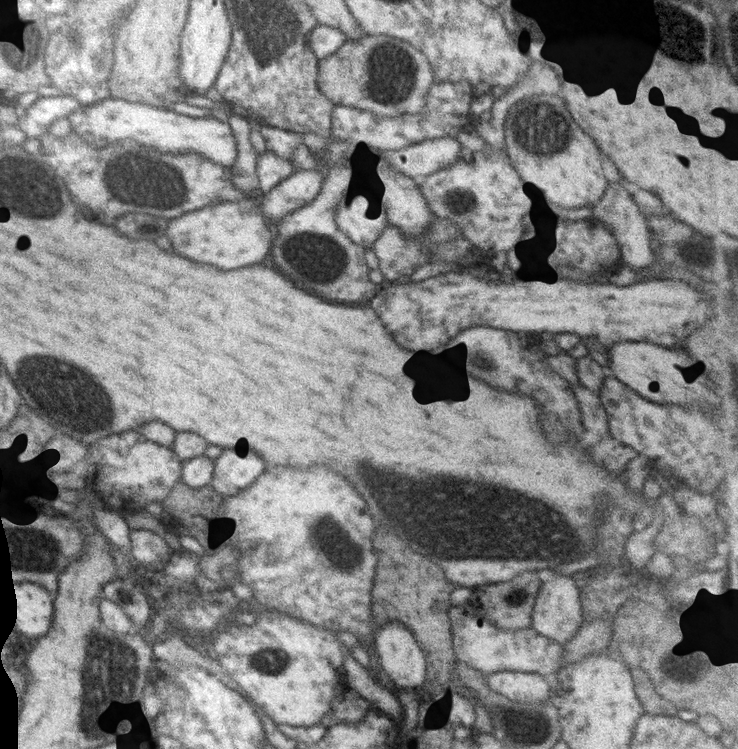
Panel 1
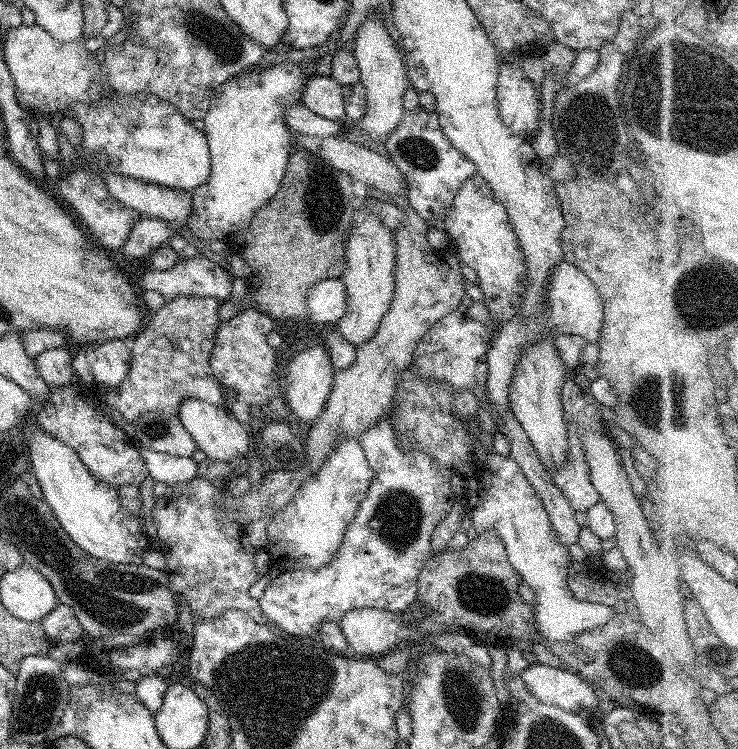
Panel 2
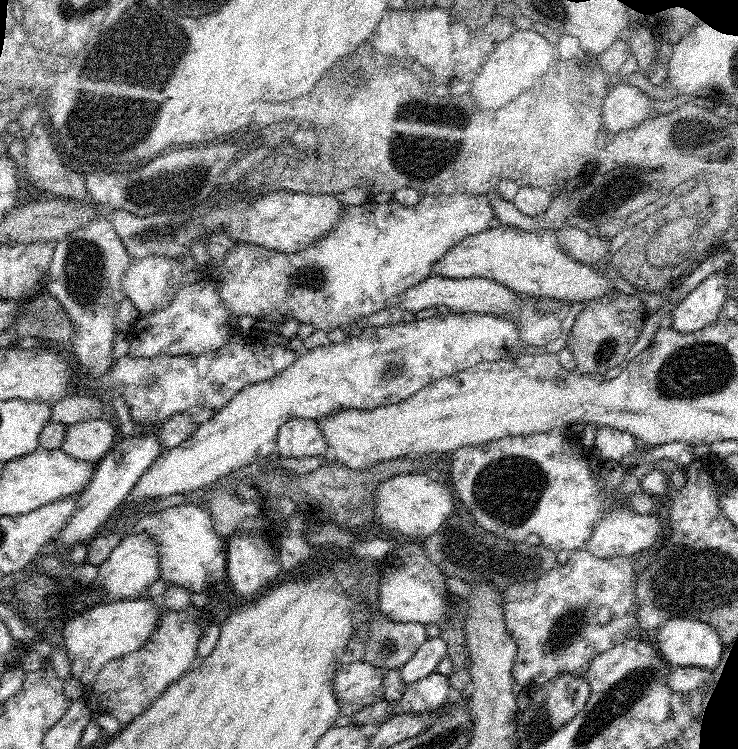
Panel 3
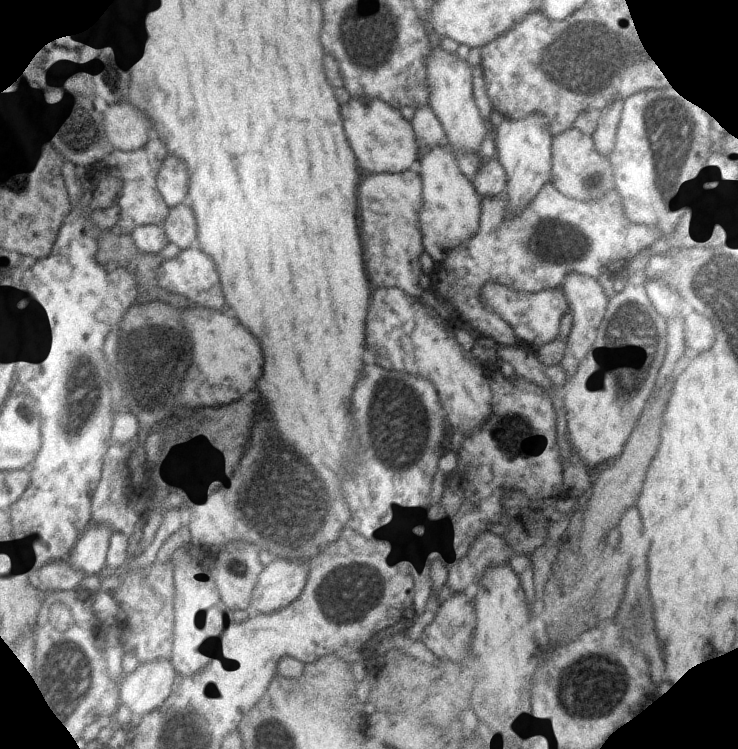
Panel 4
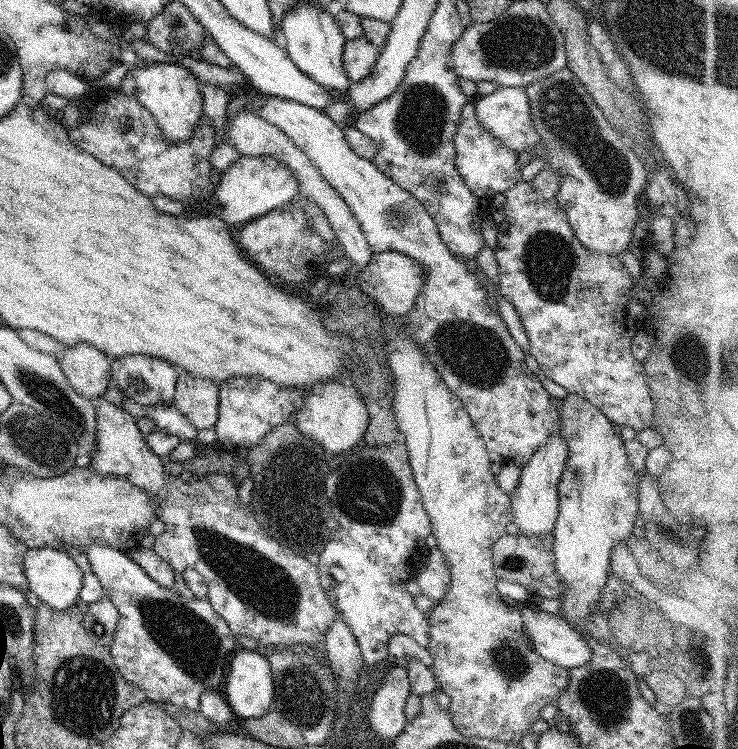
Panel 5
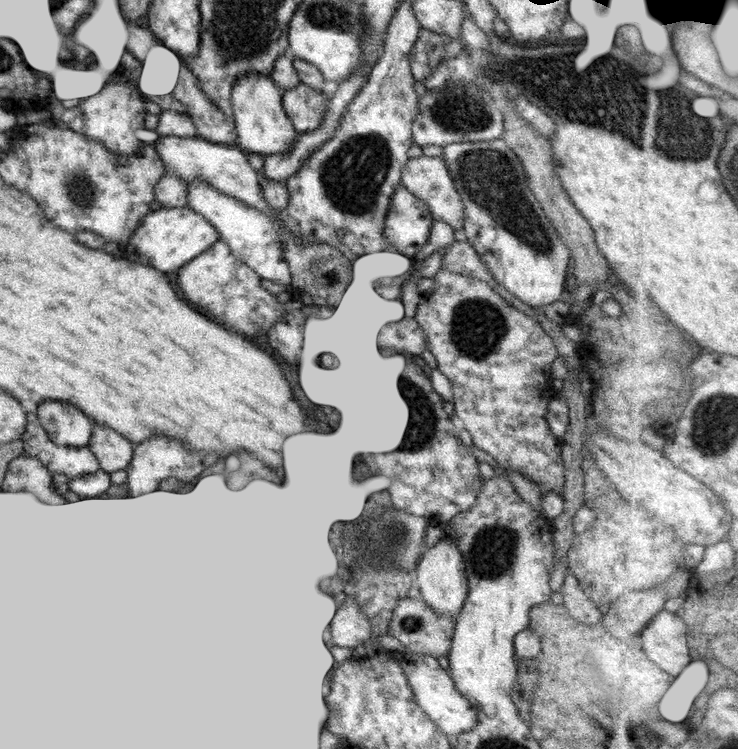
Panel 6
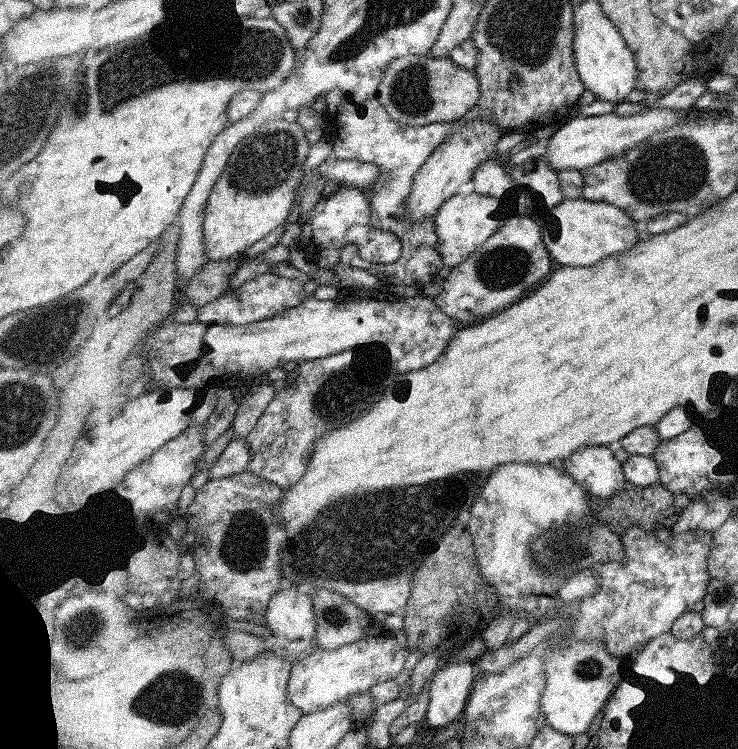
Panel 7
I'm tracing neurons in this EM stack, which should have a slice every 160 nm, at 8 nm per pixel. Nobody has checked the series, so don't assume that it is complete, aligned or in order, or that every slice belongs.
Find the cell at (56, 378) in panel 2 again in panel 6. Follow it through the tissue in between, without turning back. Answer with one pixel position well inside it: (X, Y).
(4, 417)

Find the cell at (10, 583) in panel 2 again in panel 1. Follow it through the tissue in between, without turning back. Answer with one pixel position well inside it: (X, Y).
(31, 608)

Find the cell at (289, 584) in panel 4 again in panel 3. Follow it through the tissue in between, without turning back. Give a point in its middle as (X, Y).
(480, 294)

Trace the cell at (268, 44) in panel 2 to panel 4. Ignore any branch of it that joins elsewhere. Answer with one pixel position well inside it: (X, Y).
(523, 147)

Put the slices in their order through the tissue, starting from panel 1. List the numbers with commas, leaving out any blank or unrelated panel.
1, 7, 4, 6, 5, 3, 2

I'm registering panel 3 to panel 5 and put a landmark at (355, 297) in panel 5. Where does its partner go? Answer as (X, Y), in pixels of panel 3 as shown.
(317, 476)

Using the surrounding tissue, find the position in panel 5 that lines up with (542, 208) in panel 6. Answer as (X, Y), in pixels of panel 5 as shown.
(607, 140)

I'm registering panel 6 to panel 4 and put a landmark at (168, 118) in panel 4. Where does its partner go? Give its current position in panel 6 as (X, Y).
(13, 392)

